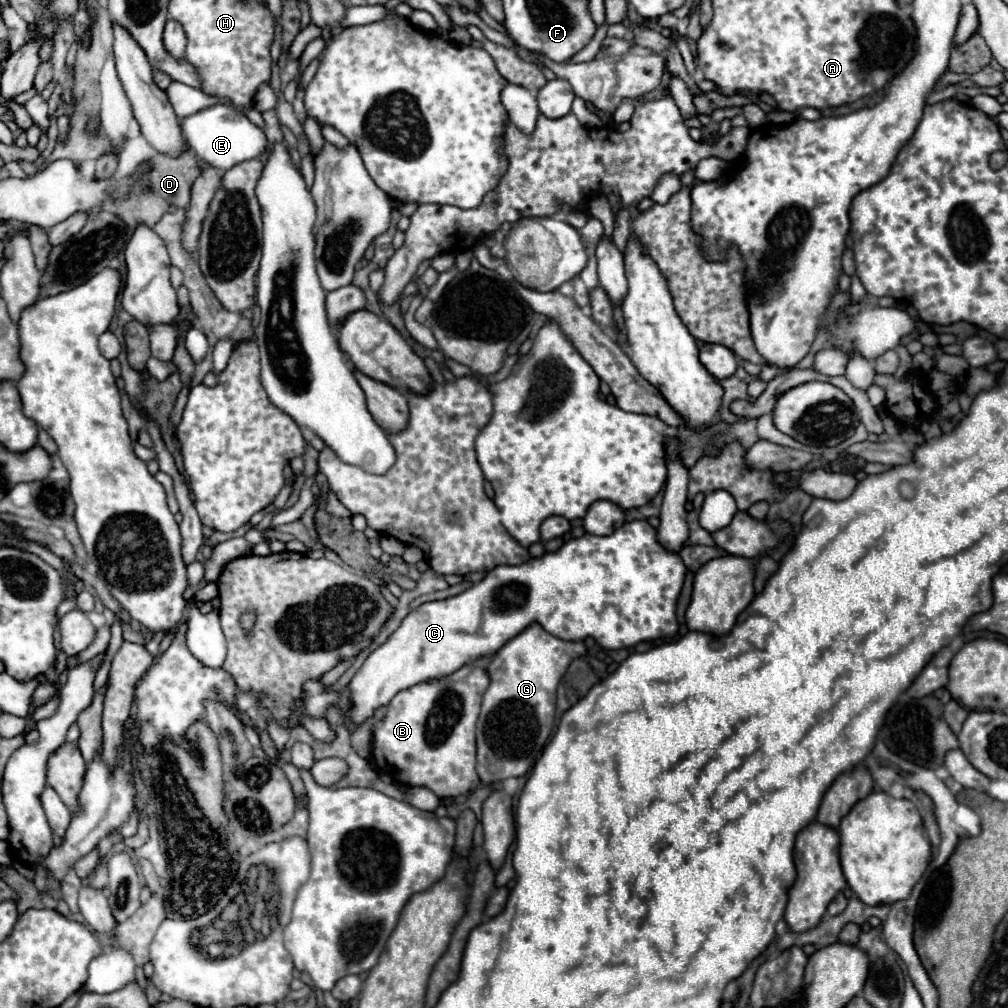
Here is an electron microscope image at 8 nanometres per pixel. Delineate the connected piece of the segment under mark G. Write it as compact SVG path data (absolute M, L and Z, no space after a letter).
M530 624L518 636L508 640L494 656L488 666L490 686L484 692L482 712L476 724L476 772L482 784L492 784L498 778L512 778L524 776L538 758L538 744L540 752L546 746L552 726L554 726L554 708L556 708L556 690L558 684L568 668L568 664L576 658L586 654L584 642L566 642L552 634L548 634L540 624Z

